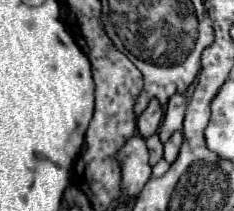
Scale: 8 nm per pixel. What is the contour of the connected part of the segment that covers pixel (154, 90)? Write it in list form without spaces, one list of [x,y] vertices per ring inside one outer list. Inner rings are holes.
[[[198,20],[198,40],[192,48],[192,52],[186,56],[186,60],[172,64],[172,66],[156,66],[148,64],[144,60],[136,58],[136,66],[144,74],[144,90],[136,102],[136,114],[140,114],[152,98],[158,98],[162,106],[166,106],[168,98],[176,92],[186,92],[188,86],[194,82],[198,70],[200,70],[200,54],[202,50],[212,44],[214,36],[210,30],[210,24],[206,20]]]

